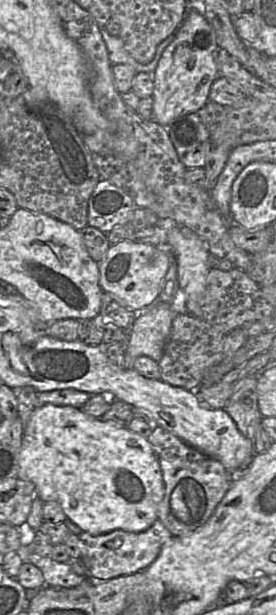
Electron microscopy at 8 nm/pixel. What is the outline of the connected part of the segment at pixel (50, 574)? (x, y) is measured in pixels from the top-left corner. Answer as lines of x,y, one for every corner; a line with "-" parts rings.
20,545
16,553
21,558
22,563
31,563
41,570
48,587
72,588
78,586
84,580
94,585
104,582
93,576
87,578
87,576
76,574
69,563
57,562
48,557
30,553
26,545

